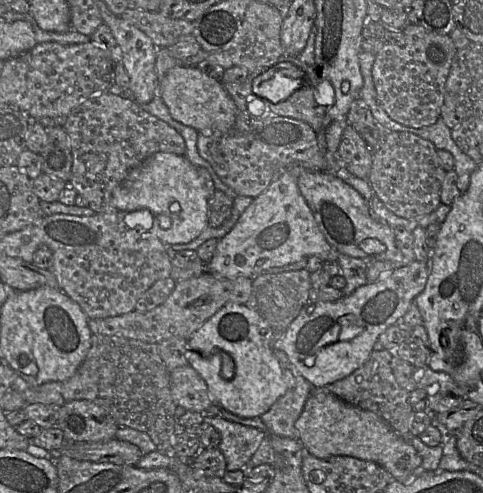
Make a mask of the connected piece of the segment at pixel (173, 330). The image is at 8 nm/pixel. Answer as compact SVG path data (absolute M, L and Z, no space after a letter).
M205 271L198 277L176 282L176 287L167 300L147 313L132 311L114 317L88 319L88 327L92 334L124 337L150 344L158 344L172 337L181 337L188 341L227 303L245 305L252 294L252 281L253 279L247 277L220 278Z

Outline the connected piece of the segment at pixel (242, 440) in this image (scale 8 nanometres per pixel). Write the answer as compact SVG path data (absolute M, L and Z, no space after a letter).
M204 417L204 423L215 427L221 435L218 448L224 455L227 471L245 469L266 437L256 428L223 418Z

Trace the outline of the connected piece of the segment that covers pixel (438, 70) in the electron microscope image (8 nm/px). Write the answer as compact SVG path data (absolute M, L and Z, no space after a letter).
M408 24L403 30L405 44L385 43L375 55L373 82L379 102L388 116L405 126L422 128L440 117L445 85L457 52L451 37Z

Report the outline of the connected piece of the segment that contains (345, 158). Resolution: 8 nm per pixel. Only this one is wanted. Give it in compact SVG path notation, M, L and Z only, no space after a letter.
M350 125L343 131L338 149L341 164L358 178L367 180L372 168L373 150Z

